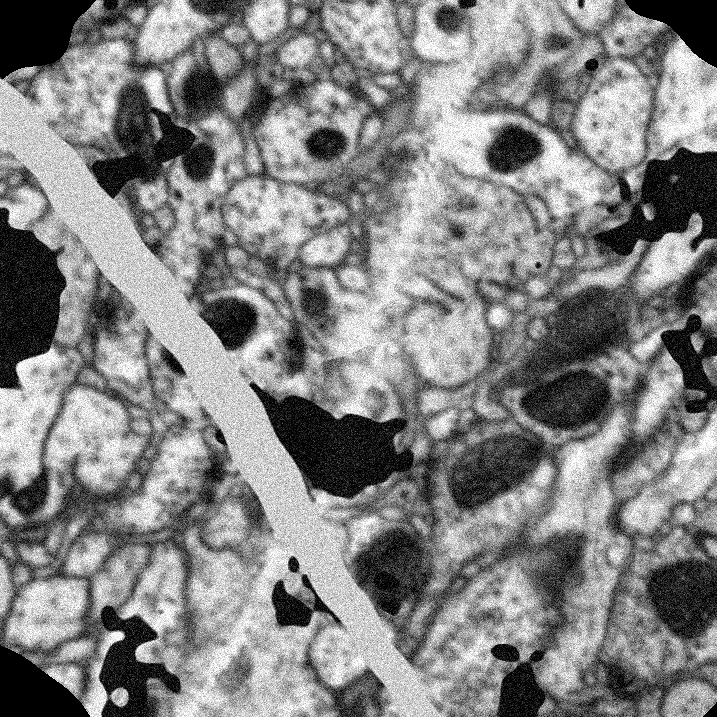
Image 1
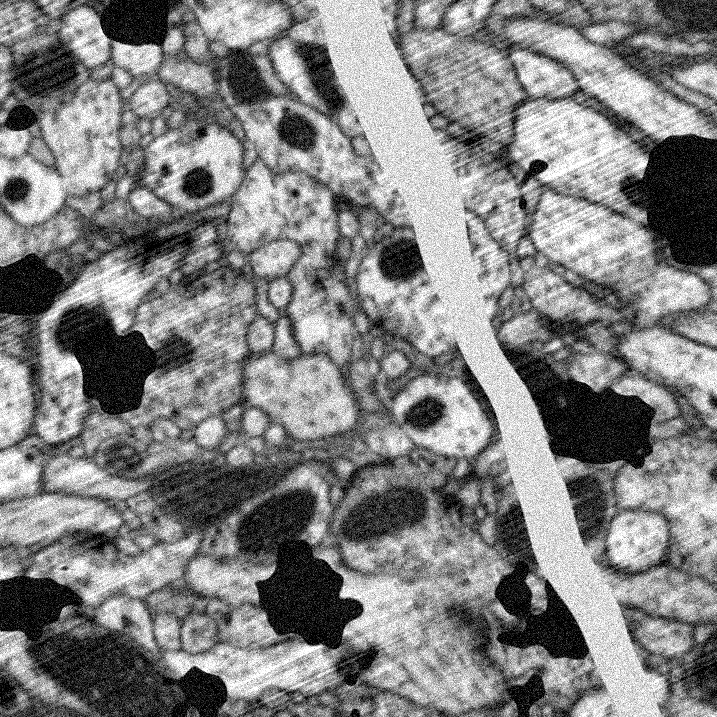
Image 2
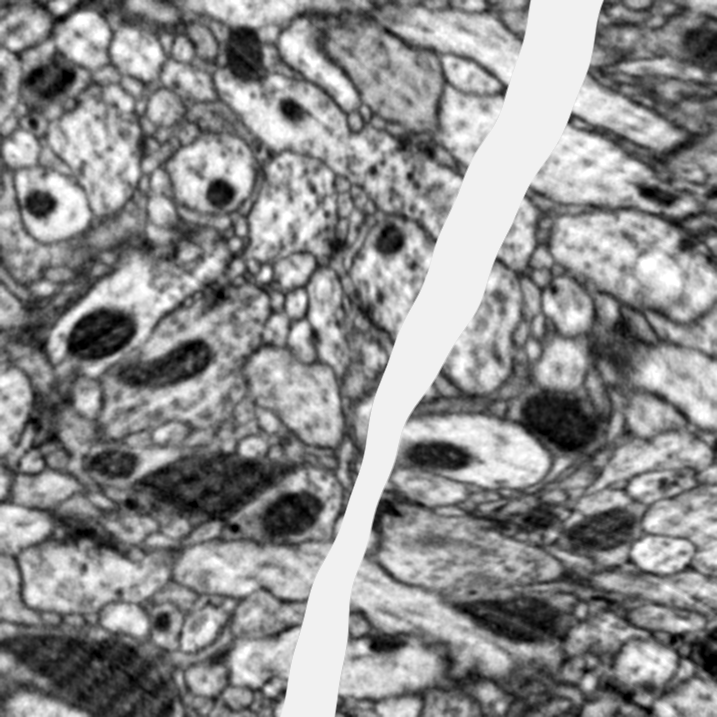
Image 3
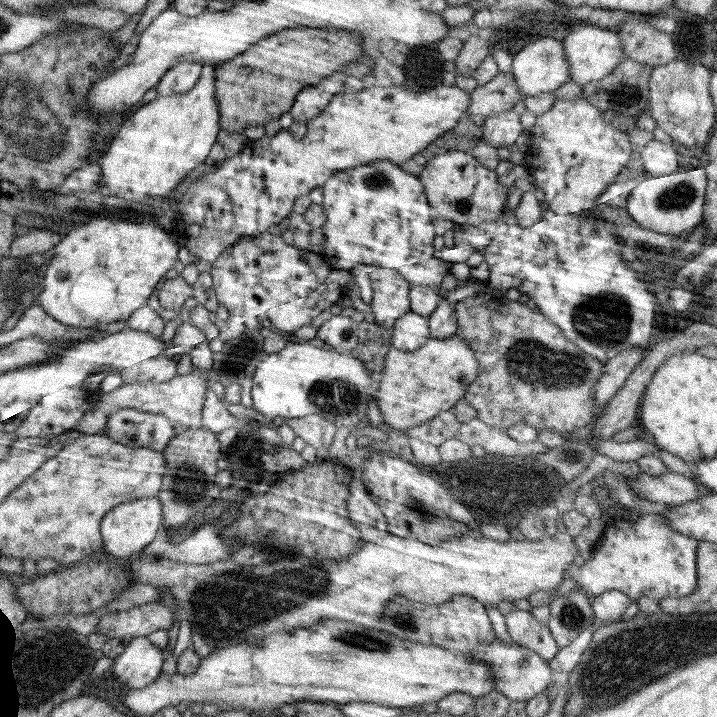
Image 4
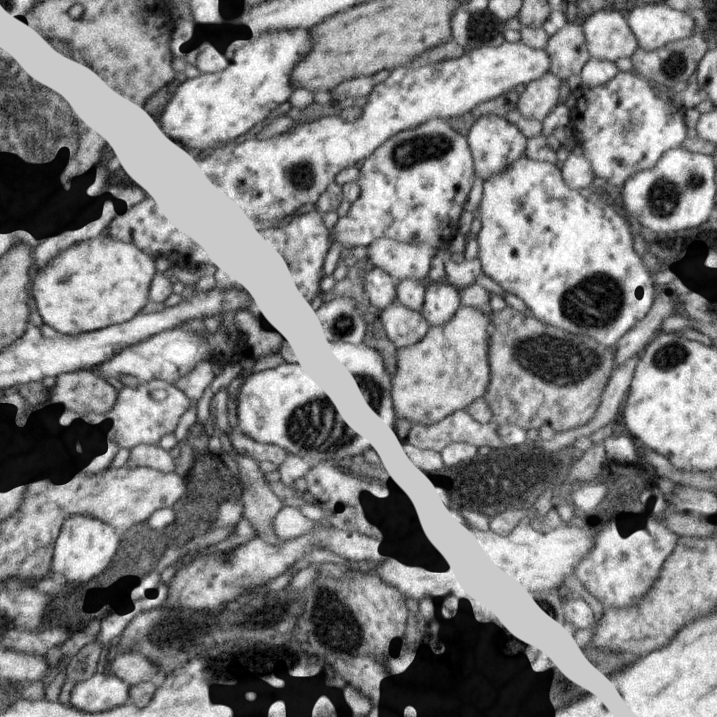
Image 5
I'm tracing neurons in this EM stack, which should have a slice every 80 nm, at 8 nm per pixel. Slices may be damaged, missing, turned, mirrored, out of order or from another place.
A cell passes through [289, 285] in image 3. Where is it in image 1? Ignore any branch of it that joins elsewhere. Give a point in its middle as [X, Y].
[329, 249]

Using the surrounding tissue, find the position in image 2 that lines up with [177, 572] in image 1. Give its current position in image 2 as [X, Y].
[660, 363]

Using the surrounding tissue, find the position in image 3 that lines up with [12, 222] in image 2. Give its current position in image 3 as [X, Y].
[35, 238]

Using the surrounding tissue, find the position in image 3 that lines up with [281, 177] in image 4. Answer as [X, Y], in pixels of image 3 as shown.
[375, 169]

